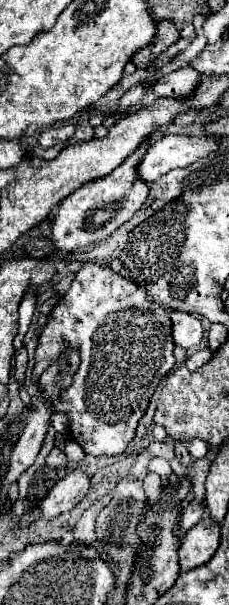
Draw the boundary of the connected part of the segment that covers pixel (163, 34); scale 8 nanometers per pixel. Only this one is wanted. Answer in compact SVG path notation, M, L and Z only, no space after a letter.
M159 21L157 23L157 35L153 37L153 43L149 43L151 57L159 57L169 45L173 45L179 39L179 31L173 21Z

